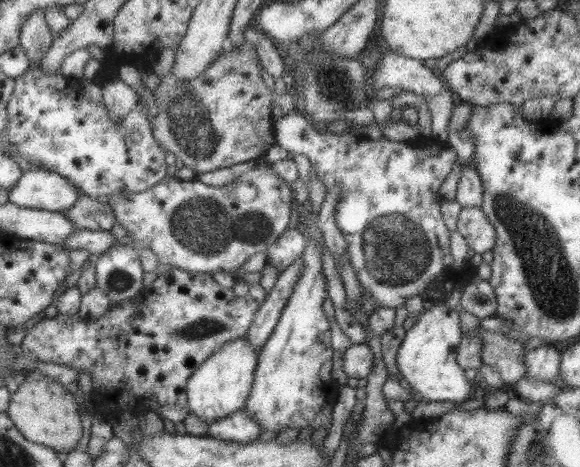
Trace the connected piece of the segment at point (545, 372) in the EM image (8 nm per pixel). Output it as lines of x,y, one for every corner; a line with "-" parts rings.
543,343
523,356
524,377
549,382
559,375
560,355
555,344

